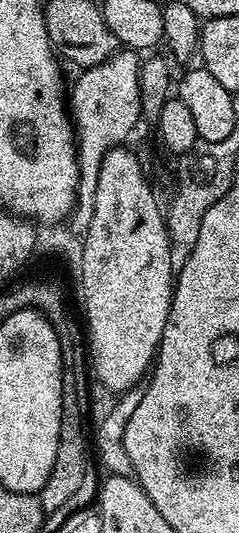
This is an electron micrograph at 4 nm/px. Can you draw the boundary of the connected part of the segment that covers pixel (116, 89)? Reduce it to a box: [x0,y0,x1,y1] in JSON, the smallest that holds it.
[68,50,143,233]

